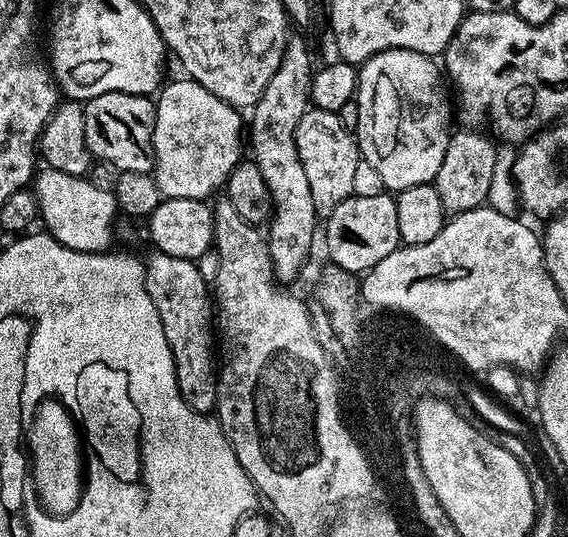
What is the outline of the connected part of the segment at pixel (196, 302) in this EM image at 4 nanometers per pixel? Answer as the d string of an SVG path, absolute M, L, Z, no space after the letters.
M153 252L152 257L145 260L144 284L154 307L158 310L162 321L163 332L167 344L170 345L175 361L175 375L179 392L183 400L200 414L211 414L216 405L216 381L218 378L218 351L214 330L214 301L209 284L203 281L197 264L193 260L170 257L168 254Z

